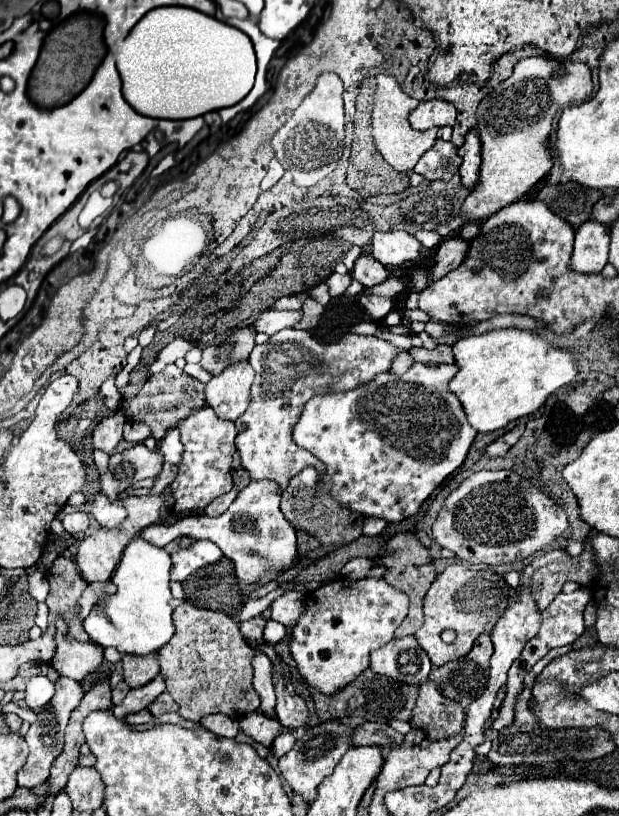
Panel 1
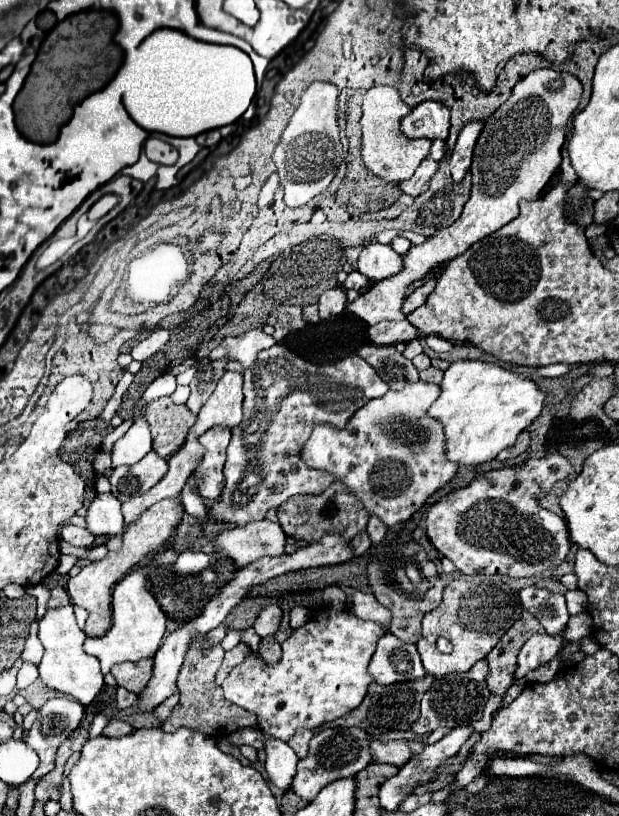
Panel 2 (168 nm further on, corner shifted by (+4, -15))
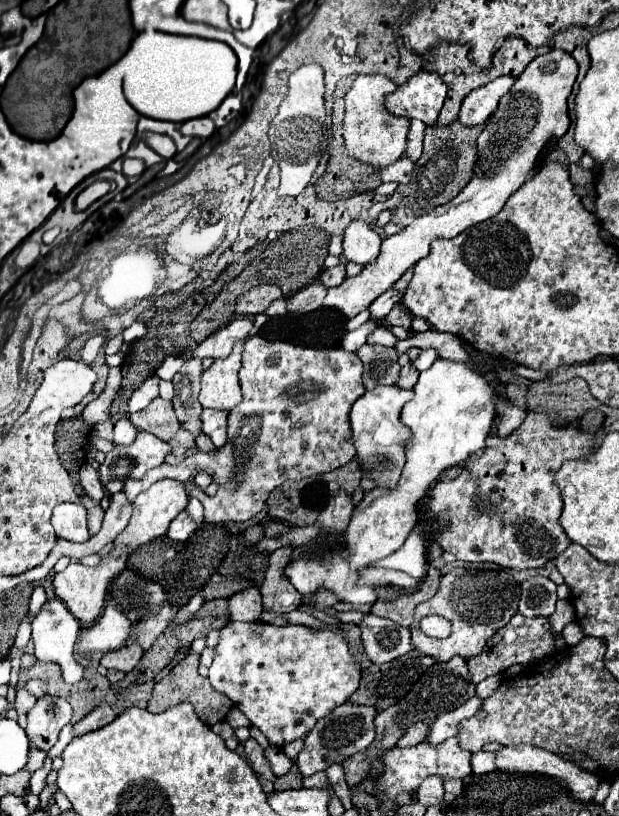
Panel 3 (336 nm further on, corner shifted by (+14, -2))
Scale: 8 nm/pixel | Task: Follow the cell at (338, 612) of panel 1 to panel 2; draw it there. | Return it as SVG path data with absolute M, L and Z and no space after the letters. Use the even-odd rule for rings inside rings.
M330 606L318 608L312 618L294 634L282 642L282 658L276 664L268 664L260 658L258 652L250 650L242 664L238 664L222 682L224 698L242 706L258 716L258 726L264 734L288 742L296 730L320 730L322 724L332 722L352 708L358 708L366 696L368 684L374 680L368 674L370 658L376 650L378 636L382 636L388 628L376 622L362 622L354 614L346 610L334 610Z

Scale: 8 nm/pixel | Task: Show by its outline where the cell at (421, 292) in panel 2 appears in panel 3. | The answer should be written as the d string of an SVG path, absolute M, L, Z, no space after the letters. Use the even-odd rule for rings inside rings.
M388 289L388 291L384 291L384 293L370 305L372 319L374 319L374 321L382 321L382 319L388 315L388 311L390 311L396 303L402 301L402 297L404 297L404 293L396 291L396 289Z

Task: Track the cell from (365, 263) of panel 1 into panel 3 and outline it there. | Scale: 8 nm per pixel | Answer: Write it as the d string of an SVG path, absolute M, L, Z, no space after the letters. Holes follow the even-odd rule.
M344 263L336 265L336 267L330 267L330 269L324 269L322 275L318 277L318 281L322 281L326 287L336 287L342 283L342 279L346 277L346 267Z

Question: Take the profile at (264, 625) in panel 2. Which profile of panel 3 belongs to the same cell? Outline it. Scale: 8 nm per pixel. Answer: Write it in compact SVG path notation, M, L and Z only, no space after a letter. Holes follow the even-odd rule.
M256 587L230 597L230 615L234 621L258 621L262 615L262 595Z

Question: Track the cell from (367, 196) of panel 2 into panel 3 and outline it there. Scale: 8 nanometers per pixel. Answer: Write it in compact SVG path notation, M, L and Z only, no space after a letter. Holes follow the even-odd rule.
M350 75L350 77L344 77L336 91L334 91L334 109L332 109L332 131L334 131L334 141L332 141L332 149L330 149L330 161L328 161L328 169L326 173L316 181L316 193L326 199L326 201L338 201L338 199L348 199L348 197L354 197L354 195L360 195L360 193L366 193L366 191L374 191L382 179L380 179L380 169L372 167L372 165L366 165L366 163L360 163L356 159L352 159L348 153L346 153L346 145L344 145L344 137L342 137L342 119L344 119L344 95L350 87L350 83L356 79L356 75Z

